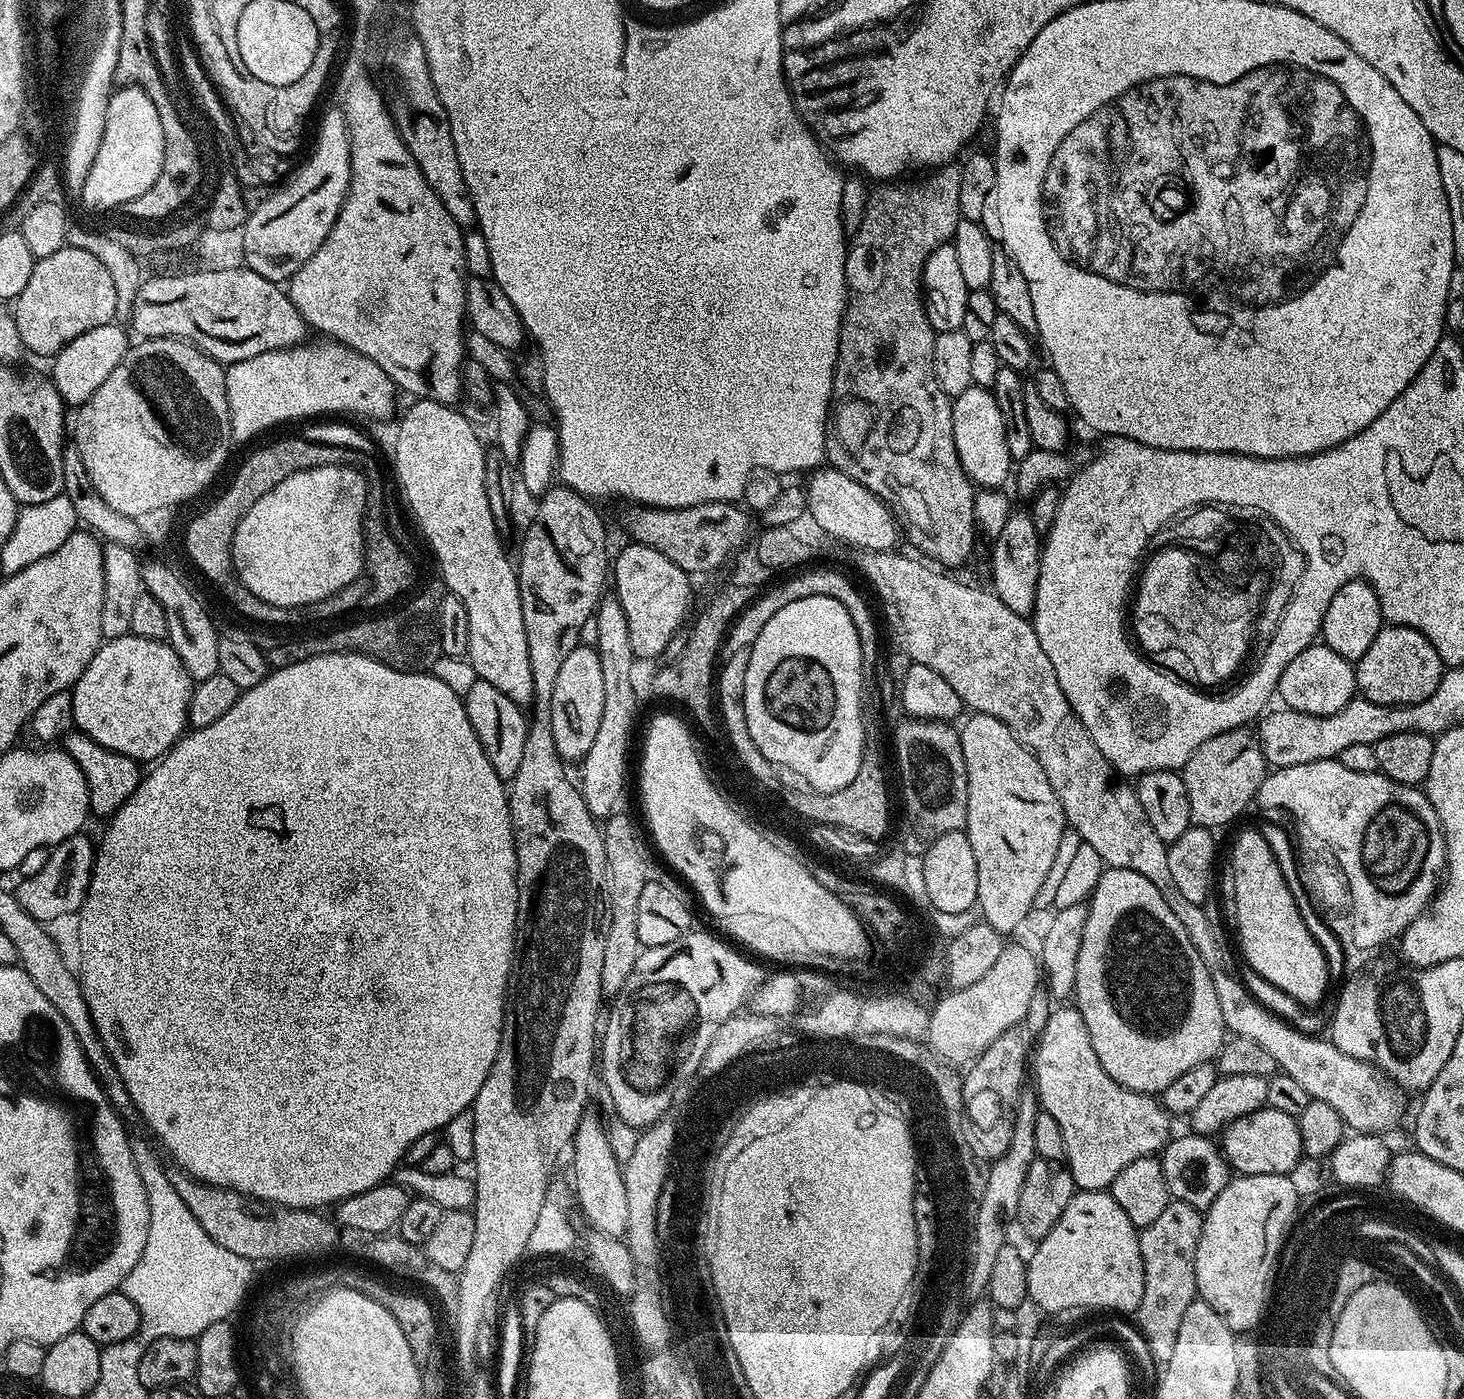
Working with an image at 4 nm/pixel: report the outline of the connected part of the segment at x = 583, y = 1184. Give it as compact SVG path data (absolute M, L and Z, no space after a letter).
M585 1111L584 1117L578 1122L578 1130L572 1139L574 1144L574 1162L570 1169L571 1177L575 1185L575 1203L584 1211L584 1216L593 1225L595 1231L603 1236L623 1237L626 1226L630 1222L630 1209L626 1203L626 1182L624 1181L624 1170L621 1161L616 1161L616 1152L612 1149L612 1140L604 1129L604 1124L592 1113Z

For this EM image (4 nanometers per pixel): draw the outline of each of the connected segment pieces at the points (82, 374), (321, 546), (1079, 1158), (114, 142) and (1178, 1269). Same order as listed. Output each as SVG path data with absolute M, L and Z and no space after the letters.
M116 322L94 326L94 330L86 330L86 334L78 334L74 342L70 342L61 352L51 357L50 379L65 405L85 404L94 394L94 390L98 390L98 386L102 386L102 382L106 382L106 378L114 374L114 366L122 362L130 347L129 333L127 331L124 333L123 330L124 328Z
M346 464L304 468L286 477L274 490L262 494L240 519L233 538L235 573L258 598L280 607L303 609L361 579L364 562L364 505L369 481L359 467Z
M1060 1006L1052 1011L1044 1028L1038 1033L1040 1040L1034 1044L1030 1056L1030 1076L1036 1079L1034 1091L1041 1109L1058 1121L1062 1130L1064 1143L1064 1160L1072 1172L1077 1189L1086 1192L1102 1192L1111 1189L1114 1178L1130 1166L1130 1162L1138 1162L1143 1156L1156 1156L1170 1139L1168 1123L1170 1117L1164 1105L1155 1095L1147 1092L1131 1092L1122 1087L1098 1062L1094 1048L1090 1046L1090 1038L1086 1026L1082 1022L1082 1014L1074 1006Z
M120 86L108 97L106 122L102 142L98 146L98 154L90 166L84 179L84 187L79 189L78 196L84 199L88 208L114 208L130 202L130 198L138 198L138 194L146 194L150 186L158 178L162 170L162 122L156 120L152 112L150 98L141 88L135 86Z
M1169 1199L1166 1210L1150 1226L1139 1229L1140 1253L1144 1263L1144 1289L1142 1302L1134 1313L1135 1323L1145 1342L1149 1344L1150 1354L1157 1365L1163 1366L1170 1362L1174 1355L1174 1342L1178 1338L1178 1326L1182 1326L1182 1314L1186 1314L1186 1306L1197 1299L1196 1291L1196 1251L1200 1241L1200 1231L1204 1225L1201 1209L1190 1206L1181 1200Z

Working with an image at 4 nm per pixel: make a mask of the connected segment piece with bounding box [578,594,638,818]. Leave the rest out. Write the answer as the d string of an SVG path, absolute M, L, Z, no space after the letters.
M608 594L596 606L594 621L597 624L597 640L594 645L602 662L602 682L606 686L606 703L602 705L602 723L590 750L584 755L580 768L578 787L590 814L607 818L617 811L620 795L624 792L624 779L628 776L628 743L632 740L632 723L636 720L638 701L630 683L633 662L630 650L630 630L626 627L626 614L622 602L614 594Z

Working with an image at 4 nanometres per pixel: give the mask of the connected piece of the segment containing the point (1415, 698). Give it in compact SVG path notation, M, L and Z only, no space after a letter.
M1401 624L1381 627L1374 642L1370 642L1370 650L1355 661L1354 667L1357 693L1365 700L1386 706L1426 702L1438 690L1438 682L1446 671L1438 650L1430 646L1428 639L1418 630Z

